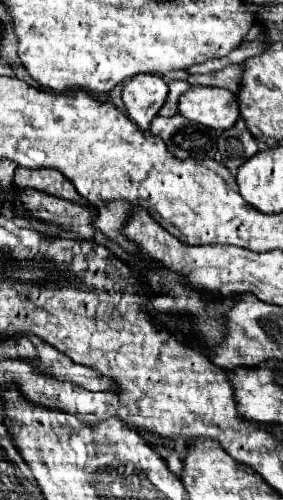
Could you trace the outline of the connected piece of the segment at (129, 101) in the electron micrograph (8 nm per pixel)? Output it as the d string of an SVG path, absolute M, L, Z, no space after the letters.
M142 73L124 84L122 100L132 122L142 130L150 128L150 122L162 108L168 96L168 84L157 74Z

